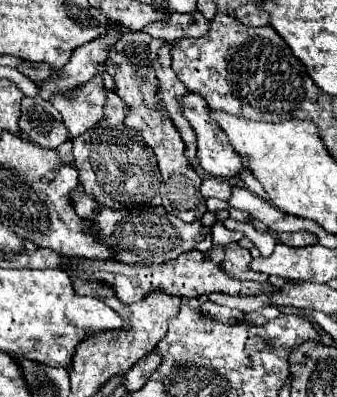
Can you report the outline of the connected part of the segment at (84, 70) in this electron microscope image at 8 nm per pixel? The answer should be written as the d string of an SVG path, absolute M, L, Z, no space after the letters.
M112 23L102 37L84 43L82 47L76 47L68 65L64 65L64 75L60 75L60 79L52 79L48 87L38 87L40 97L48 101L50 95L54 93L70 93L76 85L90 81L96 75L96 63L104 63L108 59L110 49L116 45L116 41L128 31L130 29L120 23Z

